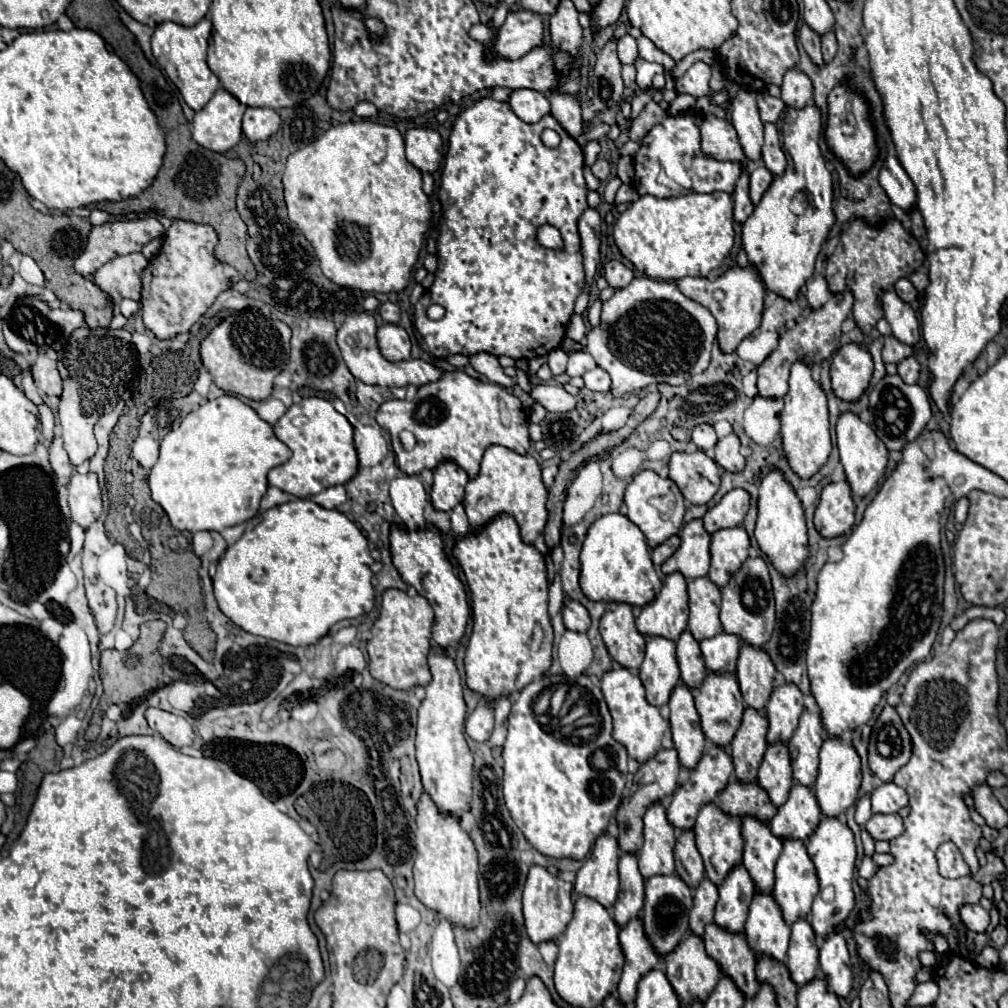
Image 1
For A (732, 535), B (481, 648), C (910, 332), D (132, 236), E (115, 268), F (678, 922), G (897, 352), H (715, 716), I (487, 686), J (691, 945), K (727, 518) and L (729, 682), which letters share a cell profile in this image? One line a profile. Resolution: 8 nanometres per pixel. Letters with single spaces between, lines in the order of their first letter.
A
B I
C
D
E
F
G
H L
J
K

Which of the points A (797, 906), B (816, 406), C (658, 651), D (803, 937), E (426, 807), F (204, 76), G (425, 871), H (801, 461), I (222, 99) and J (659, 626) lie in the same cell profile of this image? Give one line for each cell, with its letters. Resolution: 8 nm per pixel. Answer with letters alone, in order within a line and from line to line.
A
B H
C
D
E G
F
I
J

